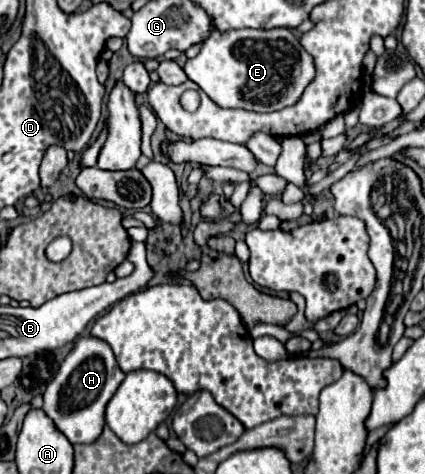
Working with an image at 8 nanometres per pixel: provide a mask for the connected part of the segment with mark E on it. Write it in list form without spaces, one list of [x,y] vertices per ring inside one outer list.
[[[232,29],[212,31],[204,41],[200,53],[186,61],[184,71],[214,103],[220,107],[240,107],[248,111],[278,111],[300,99],[304,87],[312,81],[314,63],[312,57],[300,47],[298,37],[290,29]]]

